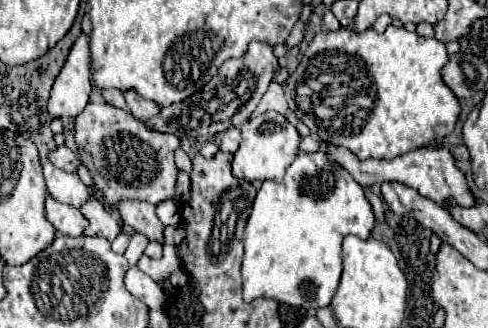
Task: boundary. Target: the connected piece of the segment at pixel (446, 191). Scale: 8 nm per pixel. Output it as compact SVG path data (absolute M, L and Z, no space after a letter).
M325 144L325 150L329 150L329 154L333 154L333 158L337 158L337 162L341 162L341 166L345 166L345 170L361 186L377 186L383 182L401 182L405 186L415 188L419 194L425 194L425 198L433 198L433 202L437 202L441 206L445 206L445 202L441 202L441 198L449 198L449 194L453 194L453 198L457 198L457 202L469 202L471 190L467 186L467 180L465 180L463 172L455 166L455 160L447 148L415 148L393 160L365 160L365 162L357 160L357 156L349 154L349 150L341 150L337 146Z

